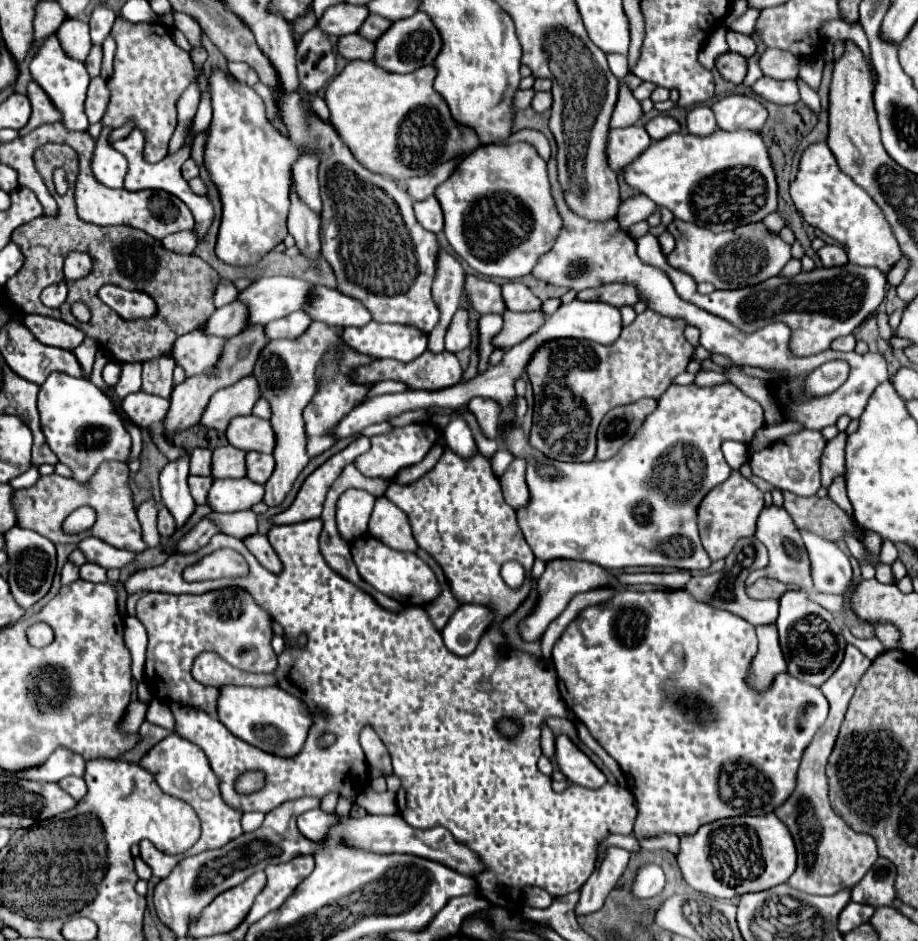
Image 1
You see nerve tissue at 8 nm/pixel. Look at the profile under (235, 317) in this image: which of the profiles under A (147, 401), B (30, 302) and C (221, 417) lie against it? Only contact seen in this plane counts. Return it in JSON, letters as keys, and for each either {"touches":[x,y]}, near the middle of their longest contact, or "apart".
{"A":"apart","B":{"touches":[209,318]},"C":"apart"}

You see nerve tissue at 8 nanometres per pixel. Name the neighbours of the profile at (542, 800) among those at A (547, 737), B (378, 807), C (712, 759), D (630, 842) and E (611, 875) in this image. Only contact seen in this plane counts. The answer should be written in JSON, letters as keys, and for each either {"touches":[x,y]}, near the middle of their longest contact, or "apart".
{"A":{"touches":[540,737]},"B":{"touches":[361,791]},"C":{"touches":[558,689]},"D":{"touches":[615,834]},"E":{"touches":[592,871]}}

